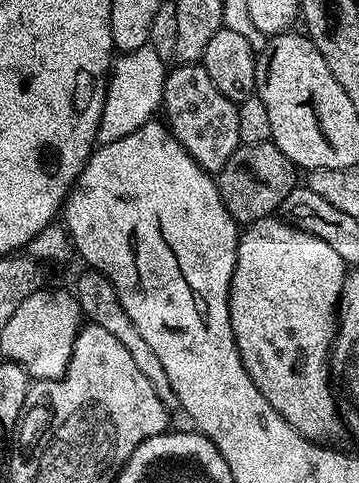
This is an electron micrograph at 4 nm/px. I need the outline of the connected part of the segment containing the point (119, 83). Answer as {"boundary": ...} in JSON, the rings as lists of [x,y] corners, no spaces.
{"boundary":[[[148,45],[139,51],[126,51],[118,54],[111,64],[109,83],[105,87],[103,113],[99,117],[97,143],[110,143],[135,133],[162,110],[161,98],[165,88],[166,64],[157,56],[155,49]]]}

